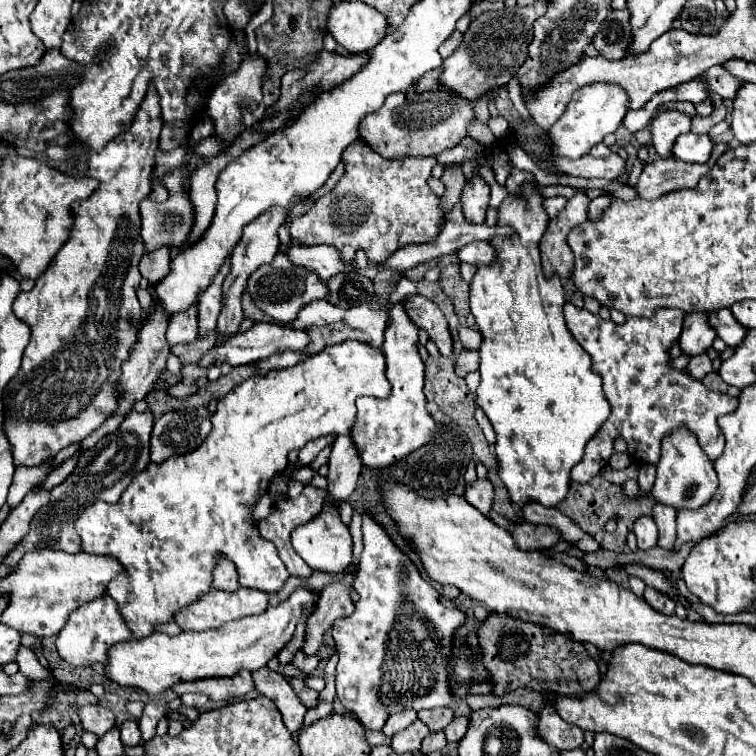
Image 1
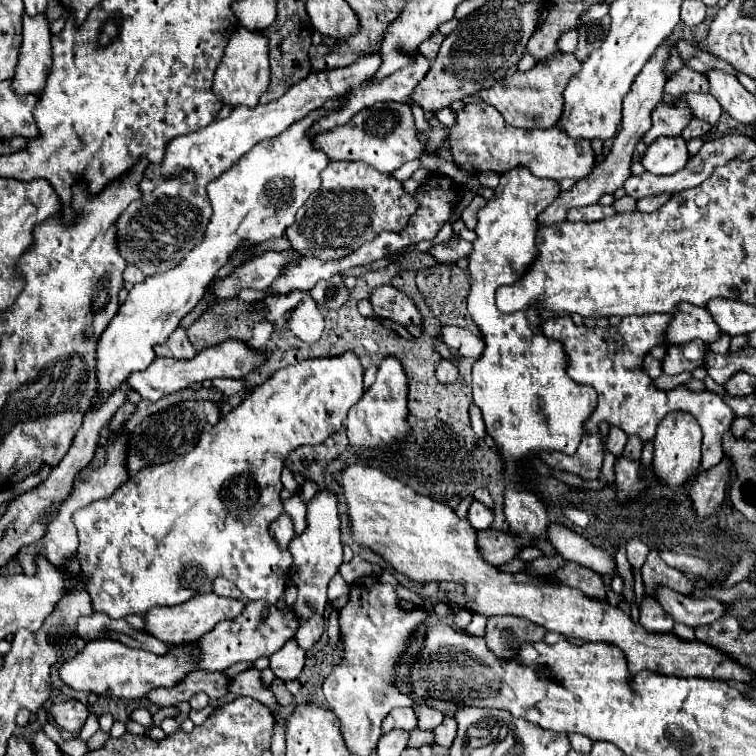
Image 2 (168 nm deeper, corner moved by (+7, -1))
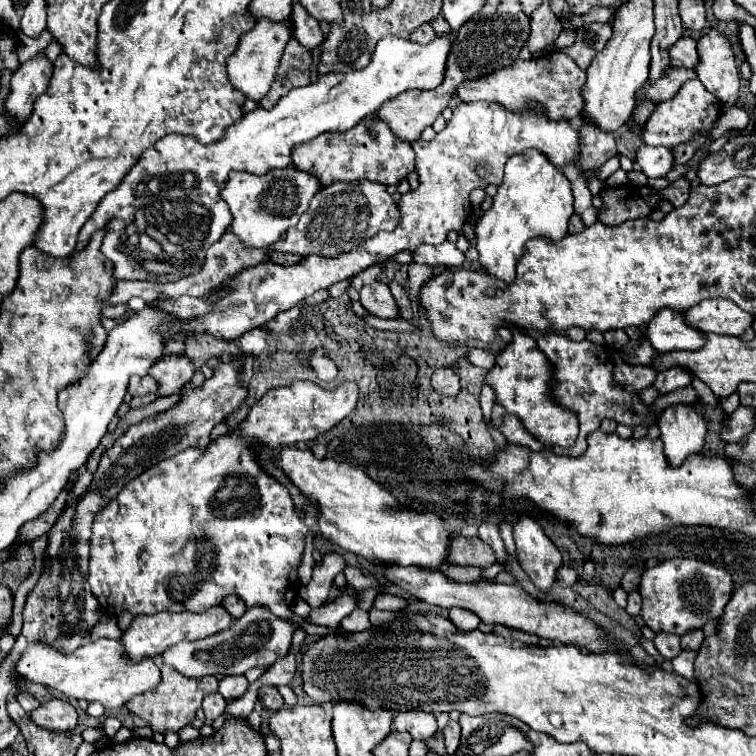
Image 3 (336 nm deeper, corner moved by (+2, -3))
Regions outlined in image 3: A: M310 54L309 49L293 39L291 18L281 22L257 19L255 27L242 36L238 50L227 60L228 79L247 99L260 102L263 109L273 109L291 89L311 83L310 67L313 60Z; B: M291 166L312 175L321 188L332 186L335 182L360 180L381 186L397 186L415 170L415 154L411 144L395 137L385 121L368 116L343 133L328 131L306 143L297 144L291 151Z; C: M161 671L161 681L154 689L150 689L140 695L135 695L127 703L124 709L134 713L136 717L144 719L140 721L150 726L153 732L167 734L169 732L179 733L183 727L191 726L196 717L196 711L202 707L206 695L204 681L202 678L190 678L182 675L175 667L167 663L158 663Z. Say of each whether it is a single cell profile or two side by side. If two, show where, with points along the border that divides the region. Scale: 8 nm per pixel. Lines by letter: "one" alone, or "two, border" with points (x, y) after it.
A: two, border (292, 37), (285, 45), (269, 88), (258, 101)
B: one
C: one

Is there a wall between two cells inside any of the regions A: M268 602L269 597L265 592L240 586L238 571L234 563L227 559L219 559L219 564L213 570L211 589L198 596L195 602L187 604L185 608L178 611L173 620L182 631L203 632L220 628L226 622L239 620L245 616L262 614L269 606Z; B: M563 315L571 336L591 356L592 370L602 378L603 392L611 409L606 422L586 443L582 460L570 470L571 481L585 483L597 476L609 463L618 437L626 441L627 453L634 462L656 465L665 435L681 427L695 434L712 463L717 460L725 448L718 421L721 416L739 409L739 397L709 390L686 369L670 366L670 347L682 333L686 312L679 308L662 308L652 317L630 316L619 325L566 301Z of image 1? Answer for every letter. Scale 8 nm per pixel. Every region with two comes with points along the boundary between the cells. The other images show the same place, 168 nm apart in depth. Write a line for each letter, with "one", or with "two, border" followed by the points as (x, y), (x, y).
A: two, border (212, 587), (223, 590), (234, 590), (240, 587)
B: one

